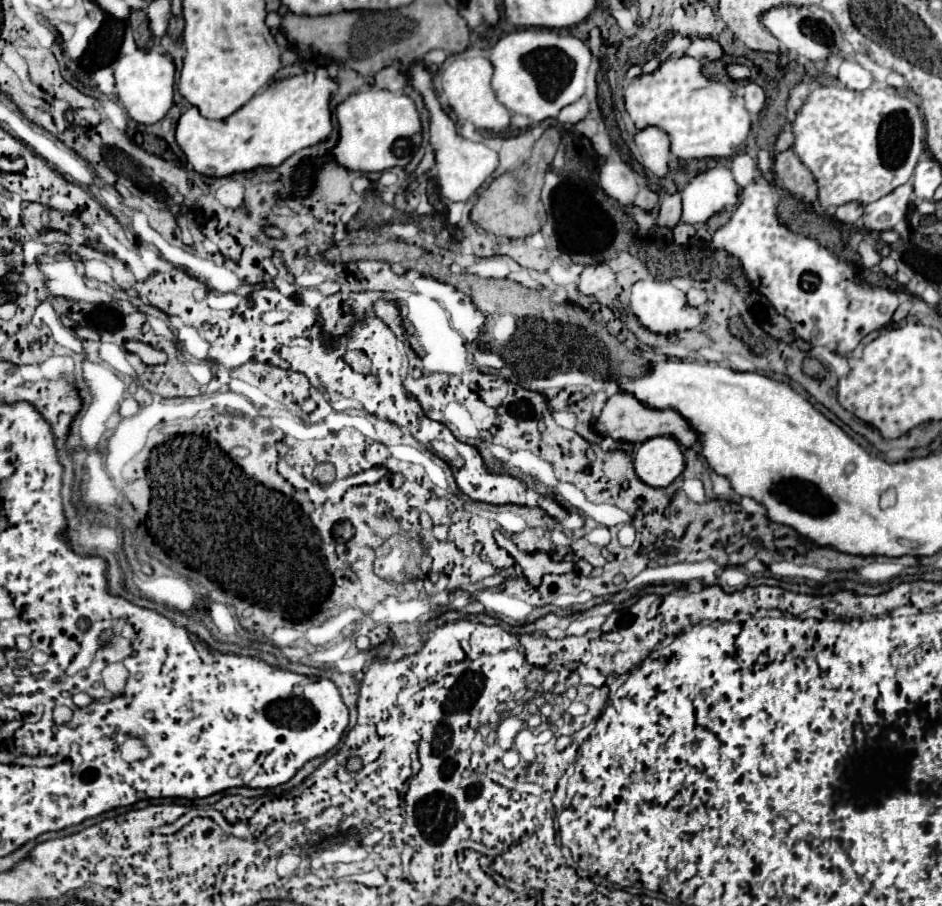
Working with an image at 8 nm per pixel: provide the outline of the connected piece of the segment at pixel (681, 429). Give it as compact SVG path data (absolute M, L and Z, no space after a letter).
M613 394L607 404L603 406L601 414L591 422L591 428L595 434L603 436L603 438L613 438L615 442L645 442L649 438L655 438L655 436L671 436L675 438L683 448L689 448L697 442L697 434L693 432L693 428L689 428L689 422L673 412L673 410L653 410L653 408L647 408L643 406L641 402L637 402L633 396L629 394Z

